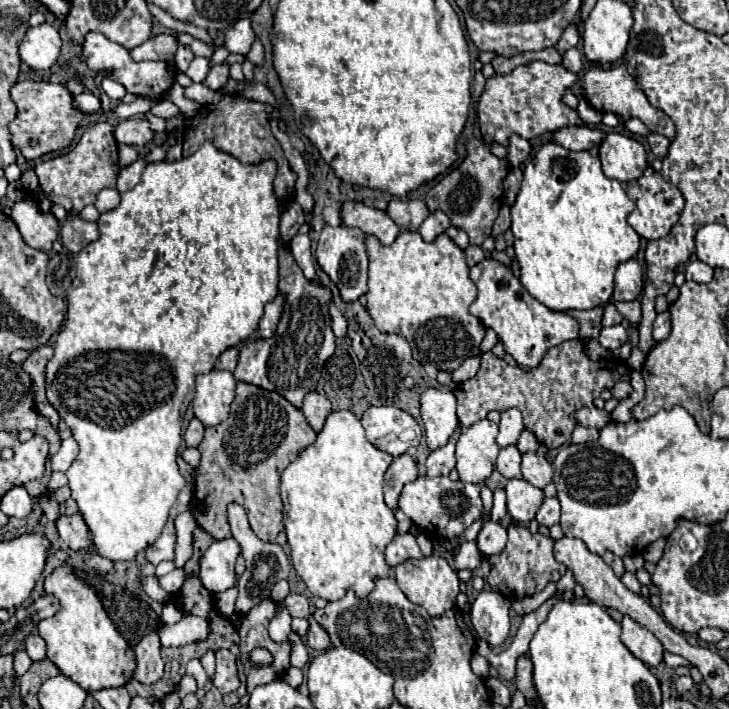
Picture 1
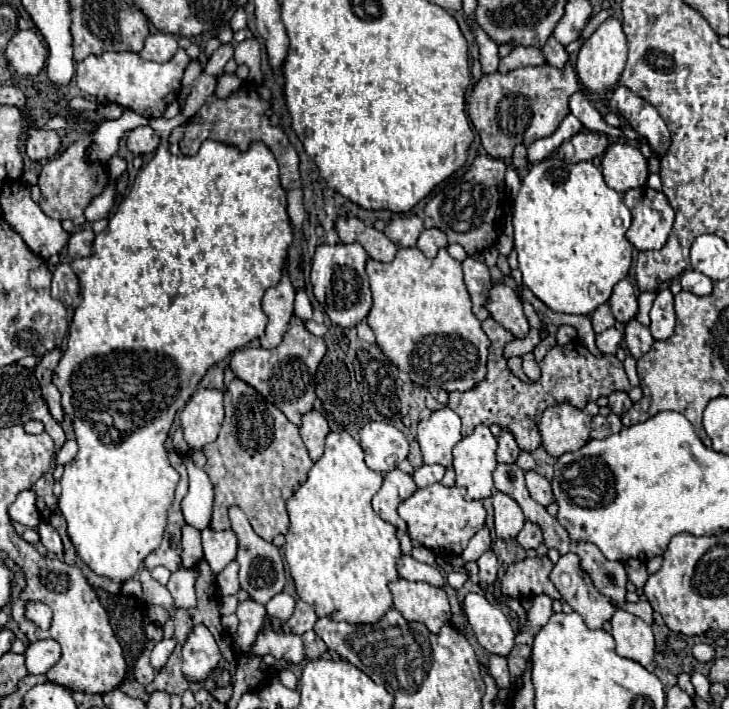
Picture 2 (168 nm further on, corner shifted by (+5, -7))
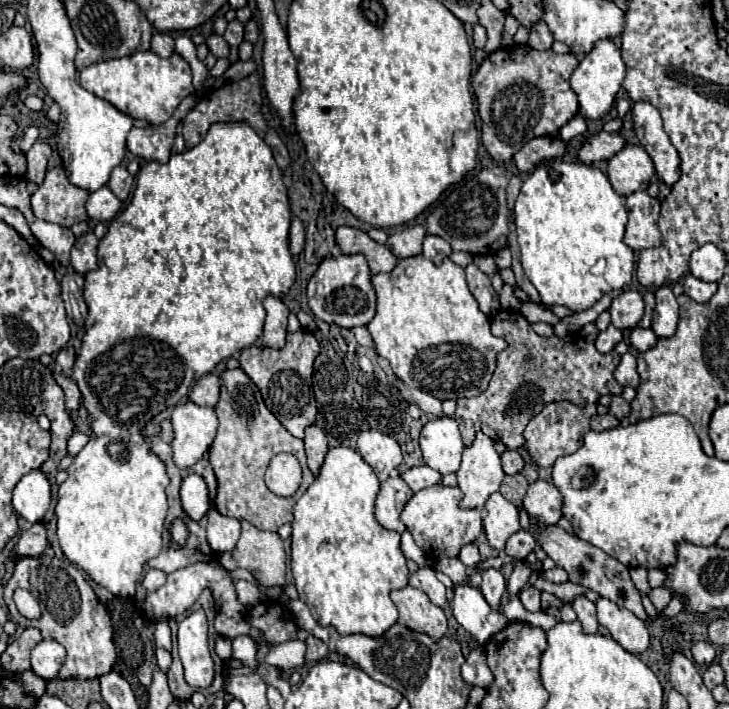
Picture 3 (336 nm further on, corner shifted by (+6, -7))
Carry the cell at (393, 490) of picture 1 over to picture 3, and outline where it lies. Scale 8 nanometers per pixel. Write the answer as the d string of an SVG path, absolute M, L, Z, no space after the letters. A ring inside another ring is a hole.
M400 475L388 477L384 483L380 483L380 493L376 497L376 511L374 511L376 521L386 529L404 533L406 527L400 521L400 513L404 505L410 501L410 497L412 489L400 479Z

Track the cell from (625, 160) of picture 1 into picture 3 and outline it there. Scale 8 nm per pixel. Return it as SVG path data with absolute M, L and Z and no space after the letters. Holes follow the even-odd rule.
M626 145L608 161L608 179L618 195L646 191L654 179L654 163L640 145Z

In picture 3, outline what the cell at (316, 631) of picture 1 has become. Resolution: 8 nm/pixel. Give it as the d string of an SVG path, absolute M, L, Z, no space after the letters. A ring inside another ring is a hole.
M310 635L306 639L306 645L308 645L308 649L306 649L306 661L316 663L316 661L322 661L322 659L328 657L328 647L320 639L316 639L316 637Z

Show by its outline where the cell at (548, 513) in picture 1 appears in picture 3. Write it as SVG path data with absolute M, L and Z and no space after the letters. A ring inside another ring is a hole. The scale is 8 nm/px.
M520 529L506 541L506 549L504 551L506 551L508 557L522 561L522 559L526 559L526 555L530 551L534 551L534 547L536 547L534 535L530 531L526 531L526 529Z

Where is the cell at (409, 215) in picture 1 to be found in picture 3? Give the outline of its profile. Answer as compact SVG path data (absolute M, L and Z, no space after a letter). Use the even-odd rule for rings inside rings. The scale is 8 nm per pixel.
M408 225L408 227L402 227L396 233L392 233L386 241L386 247L398 259L414 257L414 255L422 253L424 237L426 237L426 229L422 225Z

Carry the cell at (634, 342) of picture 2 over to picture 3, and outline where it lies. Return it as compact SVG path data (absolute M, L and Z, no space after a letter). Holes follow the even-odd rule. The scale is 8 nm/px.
M642 327L632 329L630 343L632 343L634 349L638 349L638 351L644 353L644 351L652 349L656 345L656 341L658 341L658 337L656 337L656 333L652 329L642 329Z

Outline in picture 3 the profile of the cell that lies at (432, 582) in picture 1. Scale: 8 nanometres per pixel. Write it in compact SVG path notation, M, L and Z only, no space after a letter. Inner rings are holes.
M408 585L404 589L392 591L390 597L392 597L394 605L400 611L400 619L398 619L400 625L404 625L412 631L424 633L424 635L432 637L434 641L440 641L444 637L444 633L446 633L446 615L440 607L436 607L426 597L426 593Z

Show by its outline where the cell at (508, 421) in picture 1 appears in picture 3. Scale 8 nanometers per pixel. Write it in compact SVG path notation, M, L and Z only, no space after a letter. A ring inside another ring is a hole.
M508 449L508 451L502 455L502 465L504 465L504 473L506 473L506 475L516 475L516 473L522 471L524 459L518 455L518 451L510 451L510 449Z

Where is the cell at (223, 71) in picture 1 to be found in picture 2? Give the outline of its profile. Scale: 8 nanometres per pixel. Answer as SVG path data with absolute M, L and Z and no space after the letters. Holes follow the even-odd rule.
M221 45L213 55L211 59L207 61L205 65L205 73L207 75L213 75L213 77L221 77L223 75L223 67L225 63L233 57L233 45Z

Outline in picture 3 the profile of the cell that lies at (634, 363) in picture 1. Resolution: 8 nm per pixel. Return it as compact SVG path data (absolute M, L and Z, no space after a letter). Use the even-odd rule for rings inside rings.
M624 353L622 355L622 361L620 361L620 365L616 367L616 371L614 371L614 379L624 387L624 385L630 385L630 387L638 387L638 383L640 383L640 377L638 377L638 373L636 373L636 359L634 359L634 355L632 353Z

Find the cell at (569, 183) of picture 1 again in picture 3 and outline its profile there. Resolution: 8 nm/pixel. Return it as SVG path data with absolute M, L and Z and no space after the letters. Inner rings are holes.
M562 159L540 163L526 177L522 191L516 197L514 213L517 239L522 251L520 261L526 277L540 293L544 305L564 305L578 313L590 309L608 291L630 285L634 273L634 251L622 241L628 221L626 203L624 197L612 189L608 177L600 169L586 163L568 163Z

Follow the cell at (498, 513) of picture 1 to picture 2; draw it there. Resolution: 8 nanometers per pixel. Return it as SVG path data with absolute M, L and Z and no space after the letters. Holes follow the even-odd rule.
M485 525L485 527L469 541L467 549L461 553L463 561L477 561L477 559L489 549L489 545L491 545L491 531L489 531L489 527Z

